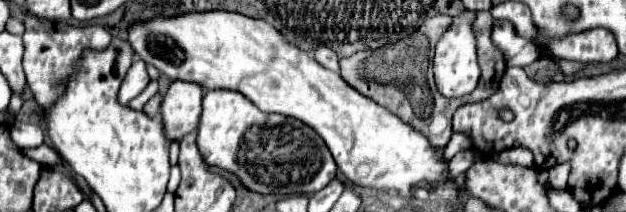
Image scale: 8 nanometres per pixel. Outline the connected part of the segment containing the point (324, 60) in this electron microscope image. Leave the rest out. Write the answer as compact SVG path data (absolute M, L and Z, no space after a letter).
M328 46L316 48L316 60L318 60L324 68L328 68L328 70L332 70L332 72L338 72L338 56L336 56L336 52L334 52L332 48L328 48Z

